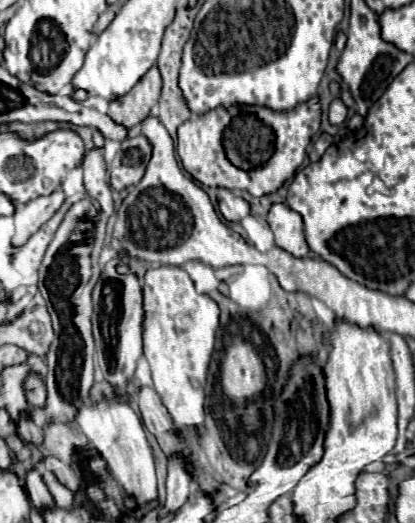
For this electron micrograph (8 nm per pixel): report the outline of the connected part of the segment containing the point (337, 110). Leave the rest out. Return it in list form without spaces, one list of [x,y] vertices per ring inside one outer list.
[[[335,99],[331,103],[331,107],[329,107],[329,121],[331,121],[331,125],[341,125],[345,121],[345,117],[347,117],[347,107],[343,105],[341,99]]]

